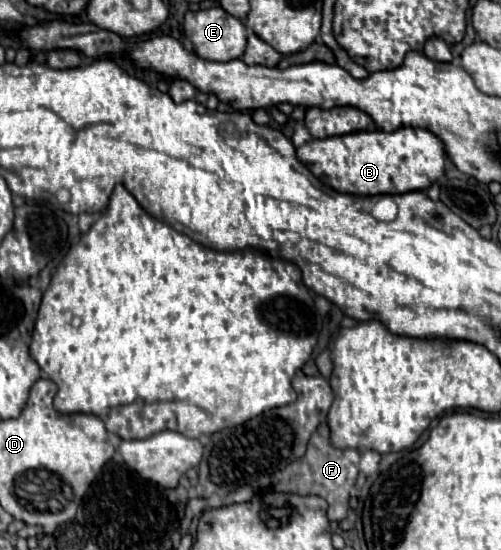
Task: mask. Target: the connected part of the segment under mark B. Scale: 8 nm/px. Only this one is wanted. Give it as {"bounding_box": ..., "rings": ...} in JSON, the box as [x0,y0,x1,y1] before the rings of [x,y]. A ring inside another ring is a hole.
{"bounding_box":[297,128,445,196],"rings":[[[399,128],[393,132],[353,132],[345,136],[331,136],[311,140],[297,148],[297,158],[337,192],[357,196],[377,194],[405,194],[409,190],[427,190],[445,174],[445,148],[443,142],[429,130]]]}

